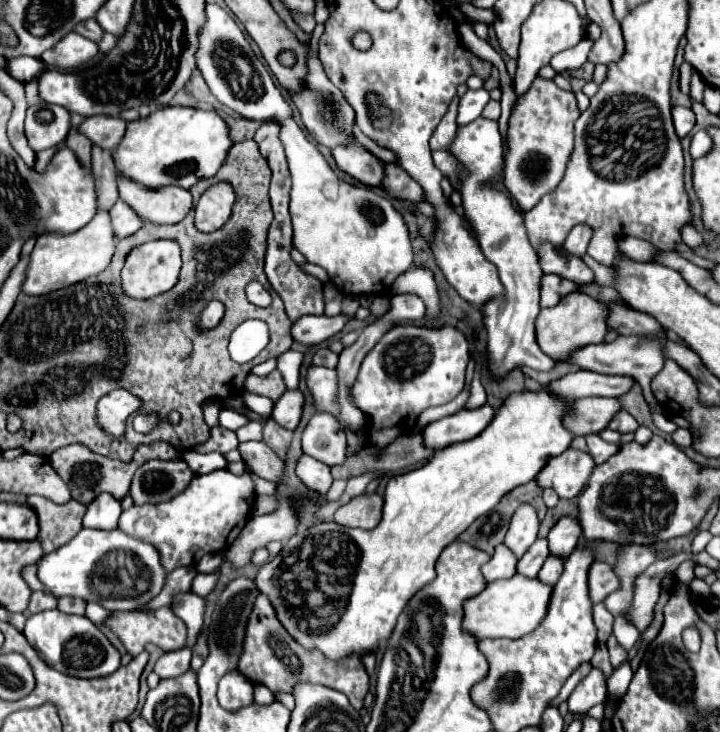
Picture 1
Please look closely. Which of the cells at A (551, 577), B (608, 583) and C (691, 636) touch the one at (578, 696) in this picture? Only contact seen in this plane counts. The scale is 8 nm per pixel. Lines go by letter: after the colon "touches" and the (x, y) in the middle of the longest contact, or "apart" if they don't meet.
A: apart
B: apart
C: apart

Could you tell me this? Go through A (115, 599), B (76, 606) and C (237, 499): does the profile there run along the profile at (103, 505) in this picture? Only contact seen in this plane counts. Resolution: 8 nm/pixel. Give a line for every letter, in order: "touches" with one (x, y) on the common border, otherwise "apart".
A: touches (100, 529)
B: apart
C: touches (118, 519)

